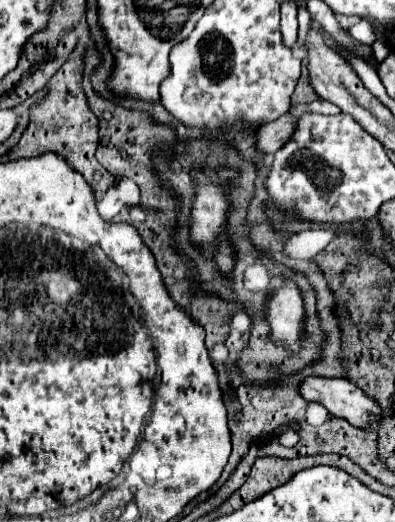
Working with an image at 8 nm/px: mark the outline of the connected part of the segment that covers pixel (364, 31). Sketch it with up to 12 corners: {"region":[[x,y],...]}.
{"region":[[361,19],[348,32],[369,46],[377,40],[373,27]]}

